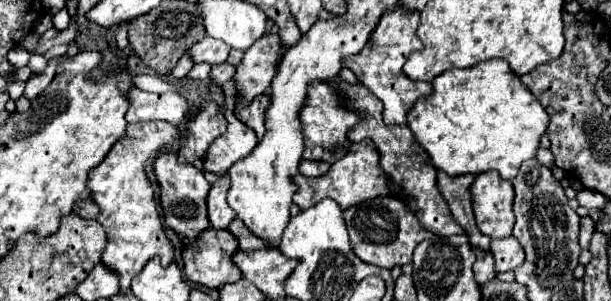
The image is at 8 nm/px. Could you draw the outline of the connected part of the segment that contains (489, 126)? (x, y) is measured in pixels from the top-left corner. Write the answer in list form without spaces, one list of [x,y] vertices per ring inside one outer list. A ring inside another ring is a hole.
[[[496,58],[480,62],[474,68],[446,70],[432,80],[432,98],[420,98],[416,106],[408,112],[408,126],[416,134],[416,142],[426,150],[432,164],[450,176],[460,174],[482,174],[486,170],[498,170],[504,180],[512,180],[520,164],[536,156],[540,148],[540,138],[546,134],[550,116],[536,96],[526,88],[520,76],[512,74],[508,62]]]

